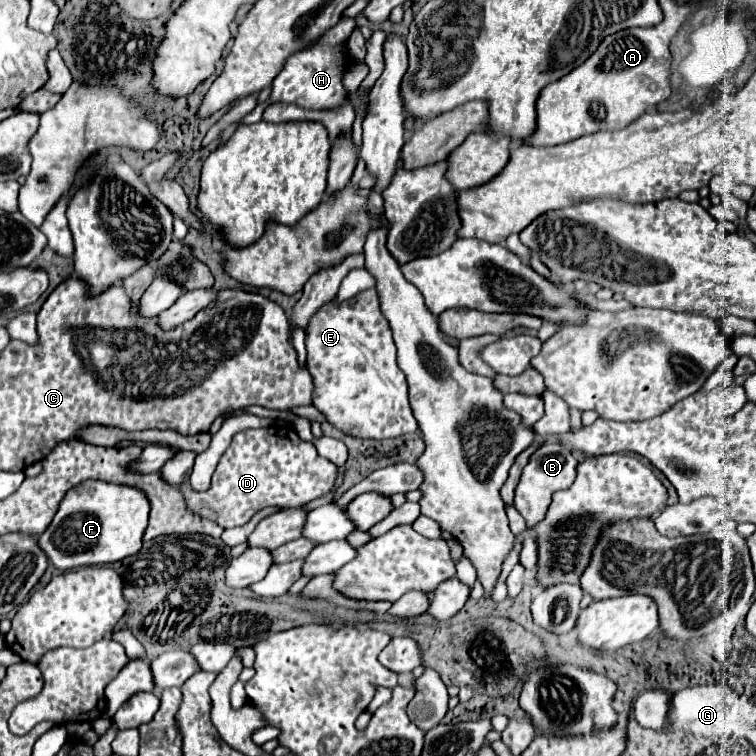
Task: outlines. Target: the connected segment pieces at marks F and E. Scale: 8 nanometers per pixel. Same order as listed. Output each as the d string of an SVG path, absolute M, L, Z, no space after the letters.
M86 480L62 498L52 524L38 538L38 546L58 570L118 562L140 552L142 534L148 526L148 512L150 504L140 490Z
M374 288L350 300L326 302L306 326L308 370L314 376L314 406L346 434L370 440L420 432L408 400L408 384L396 362L396 344Z

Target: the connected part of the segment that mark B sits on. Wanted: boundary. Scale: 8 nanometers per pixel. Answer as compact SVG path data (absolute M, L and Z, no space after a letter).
M546 442L534 452L534 456L530 456L530 462L522 470L522 478L516 488L516 498L514 498L514 506L526 518L528 528L532 528L536 522L544 518L550 506L550 498L556 490L572 486L576 478L576 464L578 460L572 456L572 450L558 442Z

